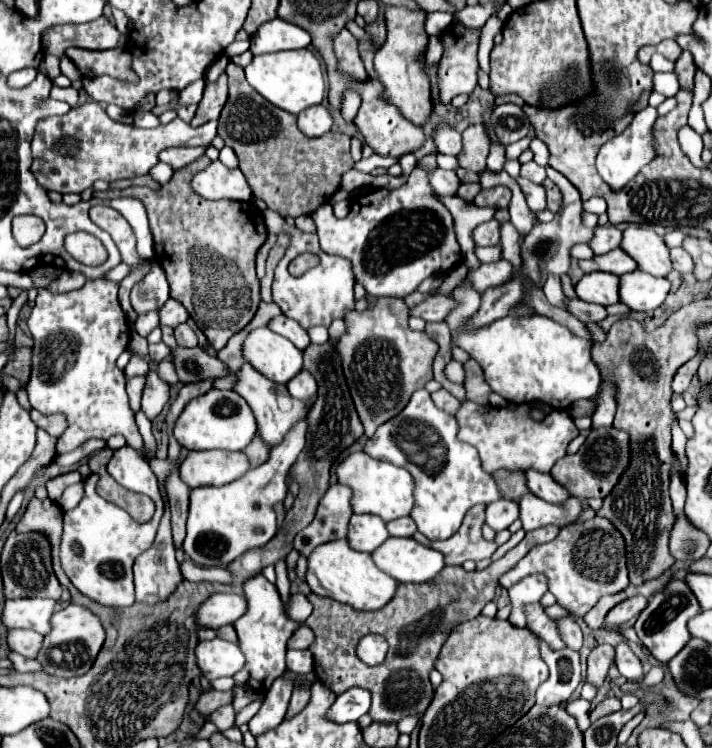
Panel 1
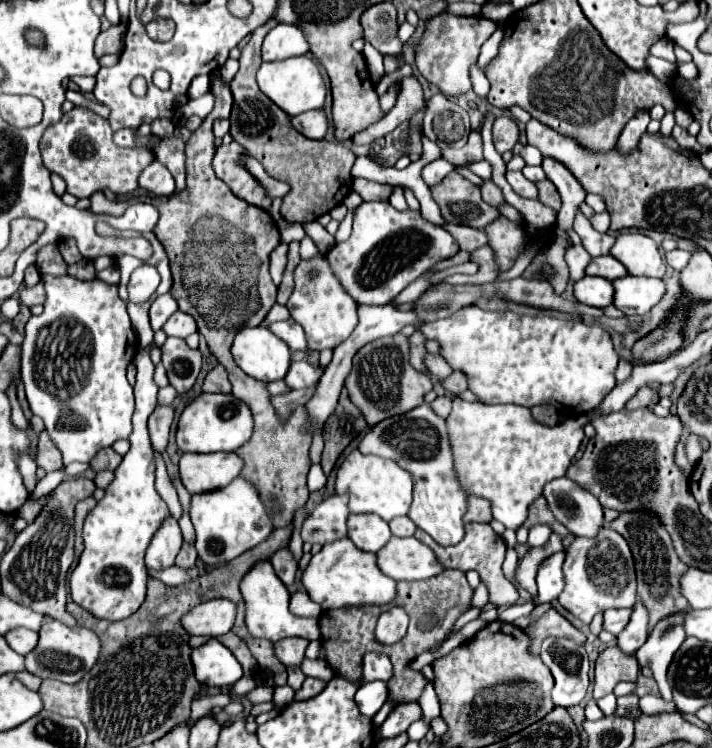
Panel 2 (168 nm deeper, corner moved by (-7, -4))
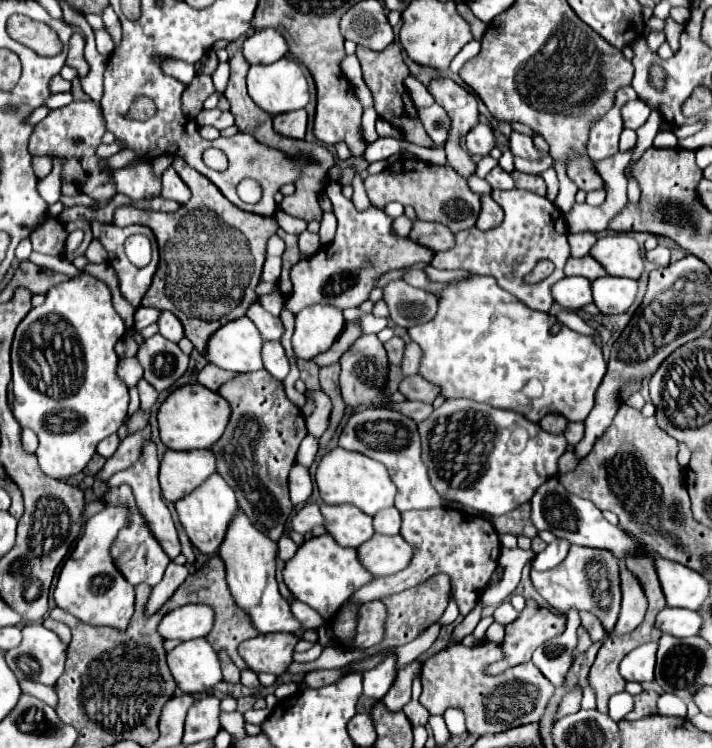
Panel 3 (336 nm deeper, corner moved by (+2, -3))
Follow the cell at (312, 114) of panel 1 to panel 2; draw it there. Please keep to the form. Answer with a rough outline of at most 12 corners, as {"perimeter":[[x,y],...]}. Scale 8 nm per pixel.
{"perimeter":[[309,110],[291,124],[311,140],[327,134],[327,118],[323,110]]}

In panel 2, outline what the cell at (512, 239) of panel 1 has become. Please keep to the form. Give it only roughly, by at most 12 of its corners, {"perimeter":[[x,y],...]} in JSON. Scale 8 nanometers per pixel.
{"perimeter":[[483,180],[479,188],[483,200],[489,200],[491,206],[505,202],[491,180]]}

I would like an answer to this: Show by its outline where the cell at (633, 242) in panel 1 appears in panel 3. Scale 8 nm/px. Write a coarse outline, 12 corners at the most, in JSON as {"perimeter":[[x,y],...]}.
{"perimeter":[[626,233],[598,239],[590,255],[608,275],[640,279],[644,255]]}

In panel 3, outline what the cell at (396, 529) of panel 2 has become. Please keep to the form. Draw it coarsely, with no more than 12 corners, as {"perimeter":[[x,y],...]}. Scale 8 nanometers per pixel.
{"perimeter":[[396,507],[374,515],[374,529],[398,535],[402,517]]}

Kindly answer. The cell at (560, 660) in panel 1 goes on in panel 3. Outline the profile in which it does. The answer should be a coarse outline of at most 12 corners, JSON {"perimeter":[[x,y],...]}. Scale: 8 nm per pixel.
{"perimeter":[[580,617],[562,635],[538,647],[532,663],[560,687],[572,667]]}

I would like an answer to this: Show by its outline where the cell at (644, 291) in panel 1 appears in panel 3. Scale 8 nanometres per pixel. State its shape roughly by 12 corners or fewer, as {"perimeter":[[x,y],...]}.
{"perimeter":[[626,277],[592,281],[594,305],[604,315],[626,313],[638,281]]}

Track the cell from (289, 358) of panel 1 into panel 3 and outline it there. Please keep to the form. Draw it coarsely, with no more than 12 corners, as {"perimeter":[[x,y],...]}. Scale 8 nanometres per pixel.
{"perimeter":[[248,317],[210,337],[206,359],[234,373],[264,369]]}

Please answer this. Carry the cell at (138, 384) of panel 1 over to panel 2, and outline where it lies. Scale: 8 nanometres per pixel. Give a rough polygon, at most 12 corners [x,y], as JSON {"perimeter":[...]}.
{"perimeter":[[135,356],[131,448],[85,520],[71,600],[129,618],[149,580],[143,556],[169,516],[155,490],[149,358]]}

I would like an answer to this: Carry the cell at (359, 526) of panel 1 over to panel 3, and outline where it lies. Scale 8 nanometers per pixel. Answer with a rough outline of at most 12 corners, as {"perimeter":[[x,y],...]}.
{"perimeter":[[324,505],[324,527],[342,547],[374,535],[358,507]]}

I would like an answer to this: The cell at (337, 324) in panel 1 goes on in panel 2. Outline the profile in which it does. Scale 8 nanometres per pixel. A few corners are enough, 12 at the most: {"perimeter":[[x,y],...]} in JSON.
{"perimeter":[[305,360],[291,362],[285,382],[307,388],[319,382],[323,370]]}

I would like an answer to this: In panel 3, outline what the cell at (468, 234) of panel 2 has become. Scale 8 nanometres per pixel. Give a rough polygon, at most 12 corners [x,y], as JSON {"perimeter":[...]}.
{"perimeter":[[414,221],[410,239],[432,251],[454,247],[454,233],[442,223]]}

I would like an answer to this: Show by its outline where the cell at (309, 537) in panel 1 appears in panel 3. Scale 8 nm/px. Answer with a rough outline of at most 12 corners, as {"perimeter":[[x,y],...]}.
{"perimeter":[[306,503],[292,517],[292,529],[308,535],[324,525],[318,503]]}

